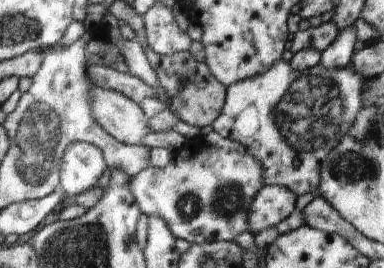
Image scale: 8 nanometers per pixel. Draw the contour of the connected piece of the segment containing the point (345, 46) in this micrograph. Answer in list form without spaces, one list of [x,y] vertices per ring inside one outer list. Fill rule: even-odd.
[[[353,25],[339,30],[333,43],[321,53],[318,67],[340,69],[348,66],[355,52],[354,43],[356,41]]]

